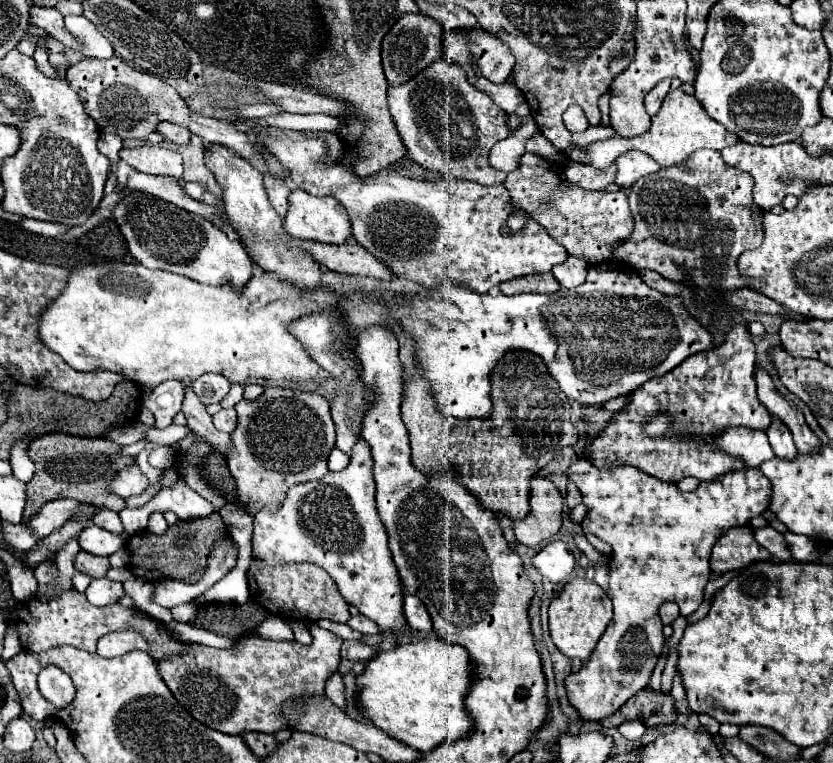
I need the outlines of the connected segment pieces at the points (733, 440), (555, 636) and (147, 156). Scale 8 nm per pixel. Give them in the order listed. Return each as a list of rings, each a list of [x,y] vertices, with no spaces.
[[[727,428],[721,436],[711,442],[713,446],[723,448],[731,456],[741,456],[747,464],[747,468],[757,468],[765,460],[771,460],[775,456],[767,434],[751,428]]]
[[[573,578],[571,582],[565,584],[563,592],[549,604],[549,634],[553,644],[559,648],[561,654],[567,658],[579,658],[587,660],[603,636],[607,624],[611,622],[613,608],[609,602],[609,596],[593,582],[587,578]]]
[[[145,144],[137,148],[123,148],[119,154],[121,154],[121,160],[125,160],[129,166],[145,174],[173,176],[177,180],[183,174],[183,158],[175,150]]]

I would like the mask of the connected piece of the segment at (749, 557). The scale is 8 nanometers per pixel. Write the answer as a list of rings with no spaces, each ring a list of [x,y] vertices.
[[[737,526],[727,530],[713,546],[711,572],[727,574],[731,570],[741,570],[753,562],[765,562],[769,558],[771,554],[755,542],[753,530],[749,526]]]

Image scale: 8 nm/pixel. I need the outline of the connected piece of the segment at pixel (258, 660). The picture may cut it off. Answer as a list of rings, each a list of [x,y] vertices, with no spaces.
[[[315,623],[313,644],[308,646],[299,644],[297,640],[293,642],[273,642],[265,640],[253,634],[241,636],[237,640],[235,650],[217,650],[201,644],[193,644],[189,654],[183,656],[173,656],[169,660],[163,660],[157,664],[161,678],[177,698],[177,702],[199,722],[203,722],[209,728],[215,728],[225,734],[243,734],[243,732],[267,732],[275,734],[281,728],[287,728],[285,720],[279,714],[279,708],[287,700],[299,700],[299,696],[315,696],[323,694],[325,690],[325,680],[337,672],[339,668],[339,648],[341,648],[341,638],[335,636]]]

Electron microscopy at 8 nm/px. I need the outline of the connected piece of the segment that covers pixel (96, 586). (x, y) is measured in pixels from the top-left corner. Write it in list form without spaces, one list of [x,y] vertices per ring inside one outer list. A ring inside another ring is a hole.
[[[93,578],[93,582],[89,584],[89,588],[85,590],[87,600],[93,606],[109,606],[119,602],[119,598],[123,596],[123,584],[119,582],[111,582],[107,578]]]

